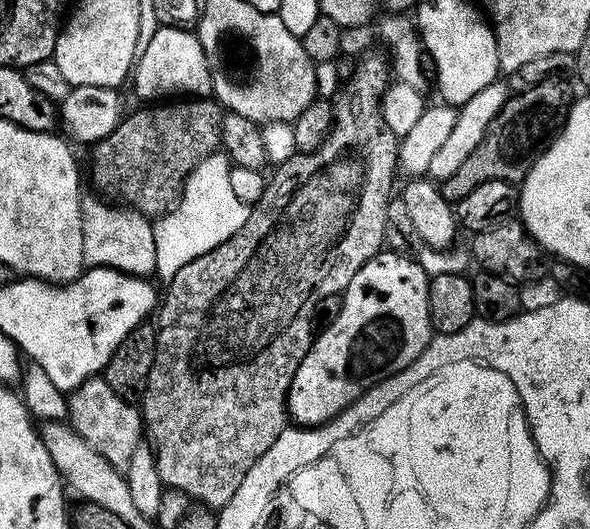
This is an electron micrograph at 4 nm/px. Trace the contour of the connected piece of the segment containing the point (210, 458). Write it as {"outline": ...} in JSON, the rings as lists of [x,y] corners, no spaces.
{"outline":[[[368,53],[357,60],[354,77],[342,85],[344,94],[335,98],[335,117],[328,137],[315,153],[296,152],[293,157],[279,162],[275,166],[276,174],[267,178],[264,194],[251,206],[246,223],[226,243],[214,247],[214,251],[198,255],[186,267],[177,271],[172,280],[167,282],[162,300],[158,305],[160,325],[156,329],[156,358],[154,367],[148,376],[148,387],[142,394],[142,420],[146,426],[147,436],[152,436],[151,448],[155,452],[157,471],[161,483],[169,489],[182,491],[193,502],[212,511],[223,510],[234,499],[234,491],[238,491],[238,483],[246,479],[246,471],[262,459],[270,451],[274,439],[286,427],[288,416],[288,392],[294,379],[294,371],[298,371],[298,363],[306,355],[314,340],[314,318],[318,299],[326,299],[326,295],[343,294],[344,288],[358,275],[358,271],[370,258],[385,248],[384,232],[386,231],[386,211],[388,202],[393,200],[392,180],[398,176],[397,148],[398,139],[394,131],[386,125],[382,112],[382,98],[390,84],[390,61],[380,53]]]}

